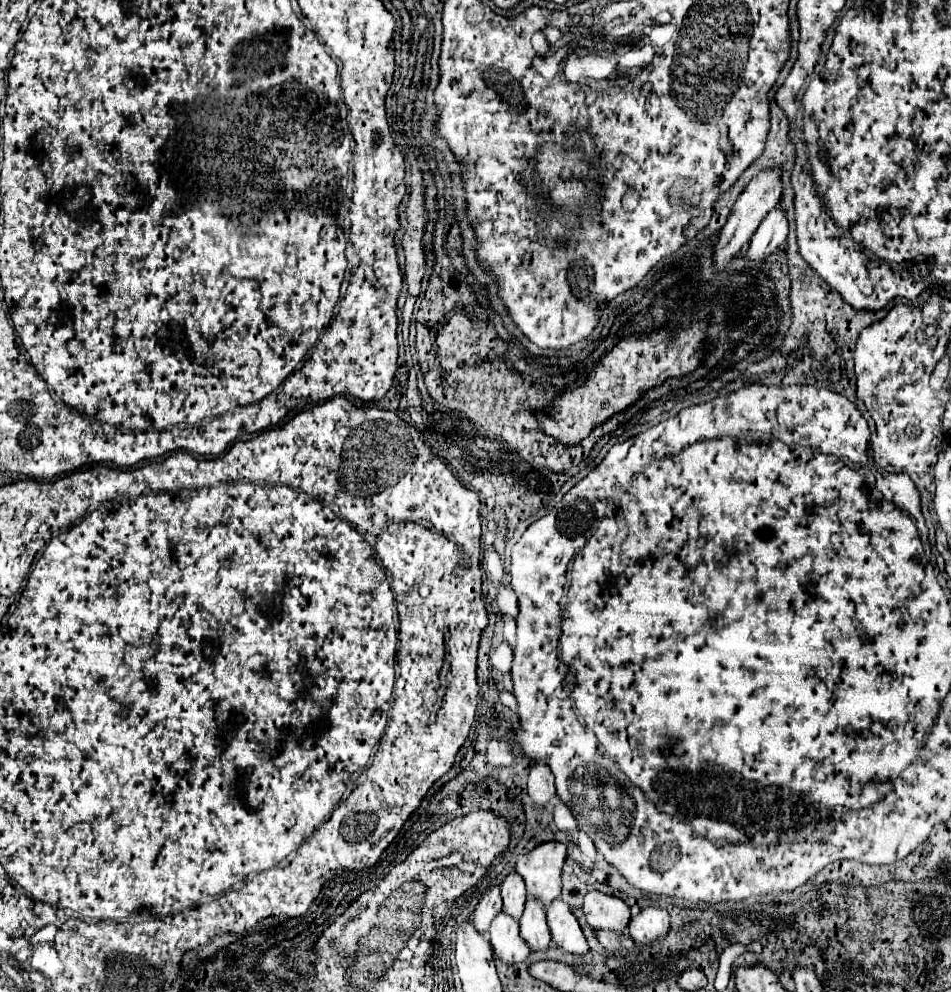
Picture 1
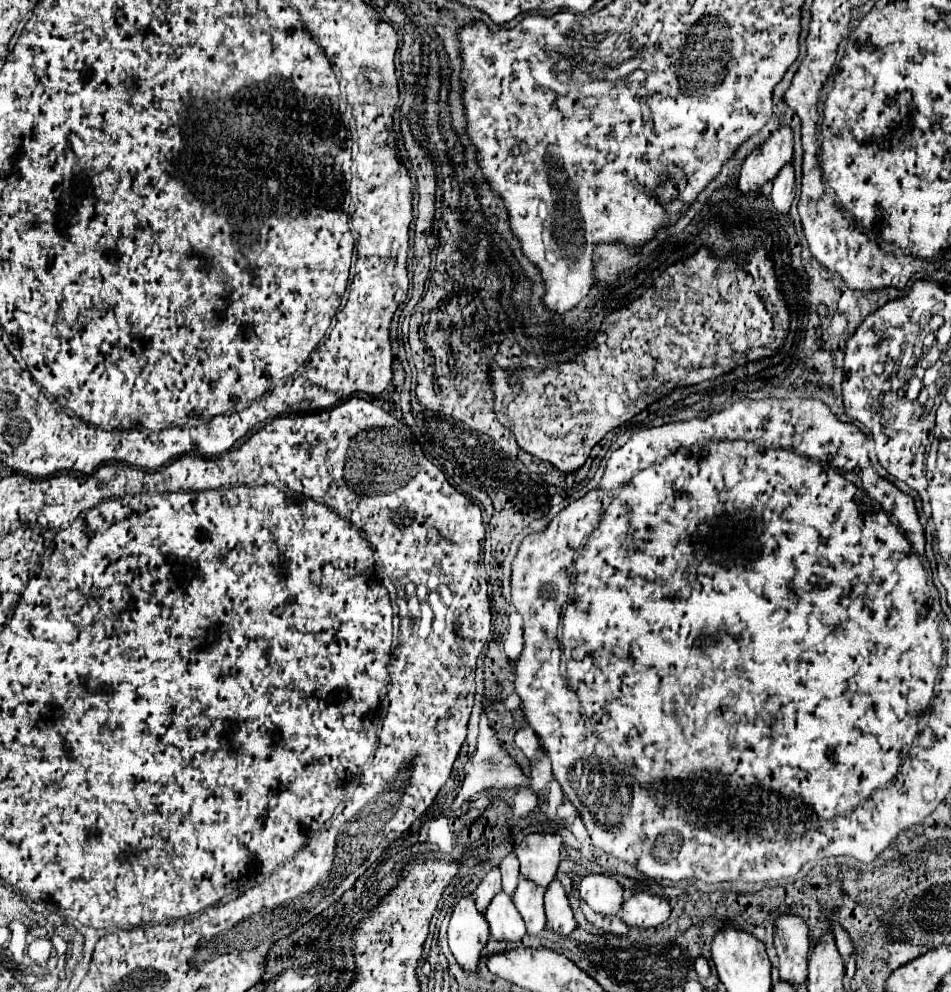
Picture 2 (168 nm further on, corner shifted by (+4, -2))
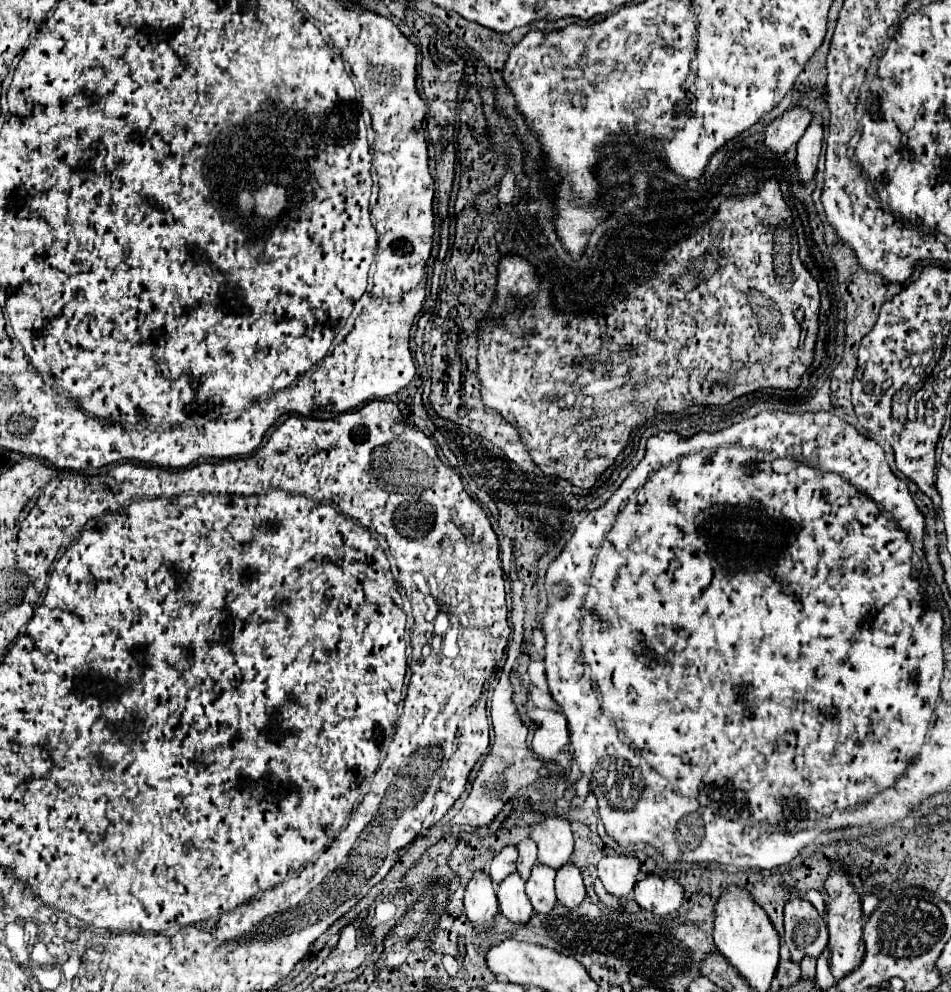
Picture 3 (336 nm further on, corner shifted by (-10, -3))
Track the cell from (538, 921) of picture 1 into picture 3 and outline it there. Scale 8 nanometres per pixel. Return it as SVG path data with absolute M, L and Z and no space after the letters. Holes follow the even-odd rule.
M535 864L527 880L527 896L537 914L549 914L557 902L555 898L555 870Z

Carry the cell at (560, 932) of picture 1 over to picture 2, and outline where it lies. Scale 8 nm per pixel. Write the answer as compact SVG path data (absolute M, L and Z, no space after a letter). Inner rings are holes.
M559 879L549 883L545 891L545 913L547 913L547 927L551 927L555 933L563 937L571 935L571 931L577 927L565 889L559 883Z

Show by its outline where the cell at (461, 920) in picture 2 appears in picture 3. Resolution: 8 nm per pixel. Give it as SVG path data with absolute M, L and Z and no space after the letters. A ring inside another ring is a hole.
M475 872L475 876L469 880L465 888L465 912L479 934L489 932L495 926L499 906L493 882L485 872Z

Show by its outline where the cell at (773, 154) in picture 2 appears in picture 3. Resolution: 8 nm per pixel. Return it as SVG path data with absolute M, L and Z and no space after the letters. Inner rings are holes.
M805 108L787 110L781 118L767 126L765 148L775 156L787 154L787 150L803 138L803 132L807 130L811 118L813 116Z

